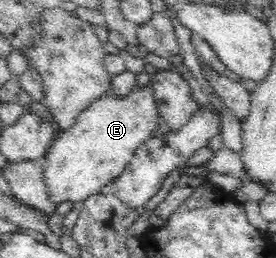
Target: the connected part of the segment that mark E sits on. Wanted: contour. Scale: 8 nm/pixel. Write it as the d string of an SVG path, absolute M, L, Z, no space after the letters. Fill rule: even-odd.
M135 84L127 93L123 95L116 95L116 93L109 92L105 96L102 96L100 99L94 101L90 106L87 107L80 115L78 115L77 122L64 133L60 133L56 135L54 142L51 144L50 148L48 148L48 152L46 152L45 157L40 162L42 166L42 171L44 171L45 182L47 183L49 196L52 198L52 201L56 204L60 204L62 202L80 202L86 200L92 196L92 194L96 194L103 190L103 188L112 183L119 175L122 175L123 170L126 170L128 164L130 164L130 160L133 158L133 154L135 151L144 143L157 136L157 131L161 128L163 124L163 114L161 114L160 103L156 101L156 91L154 91L154 87L146 84L146 86L138 86Z

